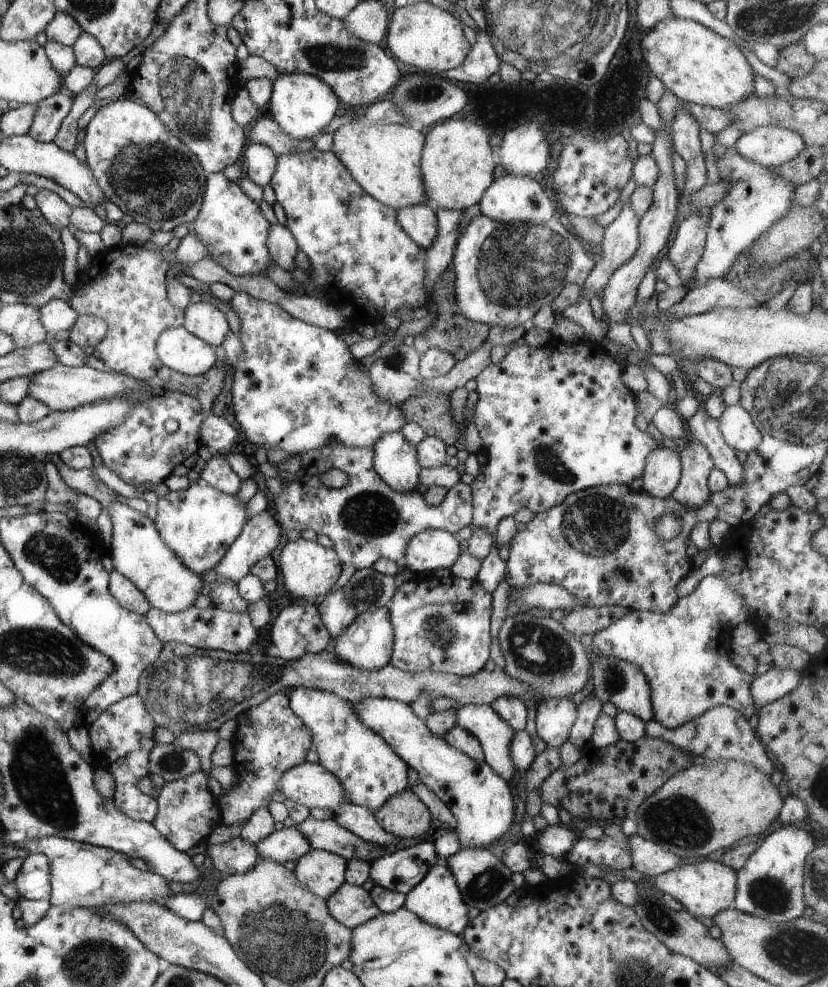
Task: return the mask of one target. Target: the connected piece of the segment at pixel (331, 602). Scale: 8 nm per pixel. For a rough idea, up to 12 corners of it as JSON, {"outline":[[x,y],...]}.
{"outline":[[342,589],[317,607],[332,639],[359,615]]}

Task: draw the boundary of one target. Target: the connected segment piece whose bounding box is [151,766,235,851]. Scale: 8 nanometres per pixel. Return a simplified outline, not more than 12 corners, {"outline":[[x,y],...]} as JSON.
{"outline":[[212,767],[165,783],[151,822],[179,851],[223,824],[208,781],[235,785]]}

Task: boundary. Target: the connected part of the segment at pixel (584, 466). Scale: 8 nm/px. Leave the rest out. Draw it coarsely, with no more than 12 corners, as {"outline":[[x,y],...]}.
{"outline":[[598,341],[511,346],[475,378],[496,526],[630,485],[660,443]]}

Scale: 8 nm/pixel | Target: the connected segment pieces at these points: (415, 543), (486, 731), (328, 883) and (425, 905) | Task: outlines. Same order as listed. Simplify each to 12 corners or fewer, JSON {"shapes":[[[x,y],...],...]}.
{"shapes":[[[427,528],[408,541],[401,565],[415,576],[449,569],[457,535]],[[459,705],[456,725],[480,741],[484,762],[506,782],[515,730],[490,705]],[[311,848],[298,882],[324,900],[345,883],[347,860]],[[456,832],[433,840],[438,855],[403,904],[424,922],[461,935],[471,921],[448,864]]]}

